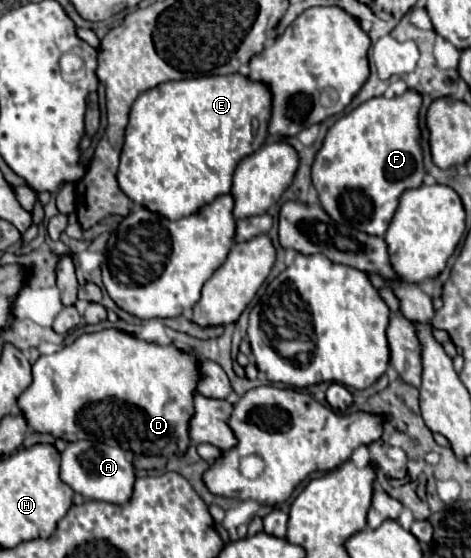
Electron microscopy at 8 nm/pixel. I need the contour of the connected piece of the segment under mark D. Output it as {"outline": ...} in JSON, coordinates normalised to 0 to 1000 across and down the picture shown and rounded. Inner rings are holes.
{"outline":[[[223,590],[223,593],[210,593],[210,597],[189,597],[189,600],[172,600],[163,604],[151,618],[134,622],[130,629],[113,633],[113,636],[91,636],[83,640],[74,651],[70,651],[70,686],[53,697],[53,704],[45,704],[45,711],[36,715],[36,729],[45,737],[45,744],[53,747],[62,769],[70,776],[104,776],[113,780],[117,787],[134,787],[142,794],[155,794],[155,790],[172,790],[172,787],[185,787],[185,790],[214,790],[223,797],[253,797],[261,805],[278,805],[282,812],[308,812],[308,815],[363,815],[363,812],[389,812],[397,805],[397,797],[406,794],[401,790],[401,754],[406,754],[406,744],[410,744],[410,708],[414,708],[414,690],[423,683],[423,651],[418,651],[418,640],[406,633],[406,629],[384,629],[376,625],[372,618],[350,618],[350,622],[338,622],[338,618],[325,618],[325,615],[312,615],[312,611],[299,611],[274,597],[257,597],[248,590]]]}

